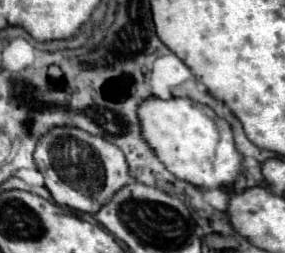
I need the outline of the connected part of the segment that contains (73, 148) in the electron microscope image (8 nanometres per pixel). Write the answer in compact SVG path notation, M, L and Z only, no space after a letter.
M58 127L48 131L40 139L34 159L54 201L82 213L98 213L100 207L106 205L110 197L132 179L126 157L116 145L74 127Z

